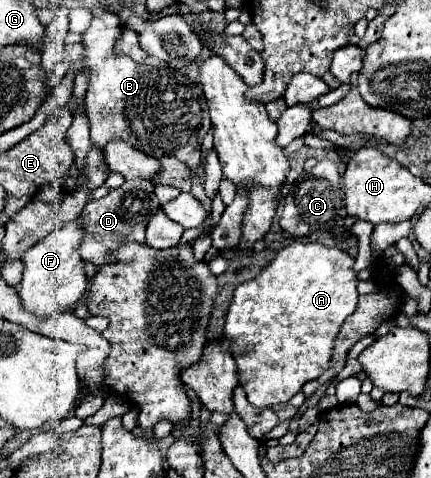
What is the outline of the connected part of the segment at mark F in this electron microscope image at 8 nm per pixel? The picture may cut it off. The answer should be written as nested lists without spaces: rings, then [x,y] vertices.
[[[69,221],[59,225],[55,231],[51,231],[43,241],[35,243],[25,255],[25,271],[23,271],[23,281],[19,283],[19,295],[23,305],[39,317],[47,317],[55,311],[63,311],[77,299],[87,289],[87,275],[85,275],[85,265],[79,255],[79,245],[85,237],[85,229],[79,221]]]

